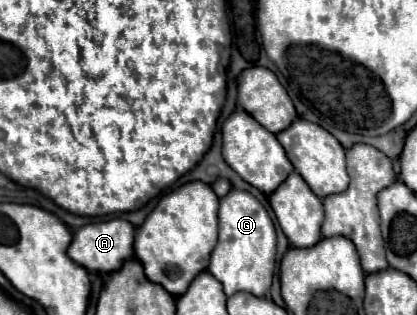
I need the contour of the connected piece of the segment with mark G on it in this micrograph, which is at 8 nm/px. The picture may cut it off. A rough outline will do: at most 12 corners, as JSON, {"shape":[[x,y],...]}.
{"shape":[[247,191],[219,207],[209,273],[231,297],[265,297],[275,227]]}

